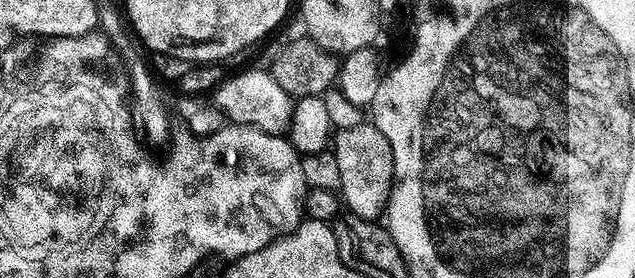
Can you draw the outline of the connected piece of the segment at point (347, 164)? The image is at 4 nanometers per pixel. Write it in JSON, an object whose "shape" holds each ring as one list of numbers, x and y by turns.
{"shape":[[373,122,338,129,331,151,337,160,337,170,341,173,339,194,344,207,359,218,380,219,386,211,395,179,392,147,385,134]]}

